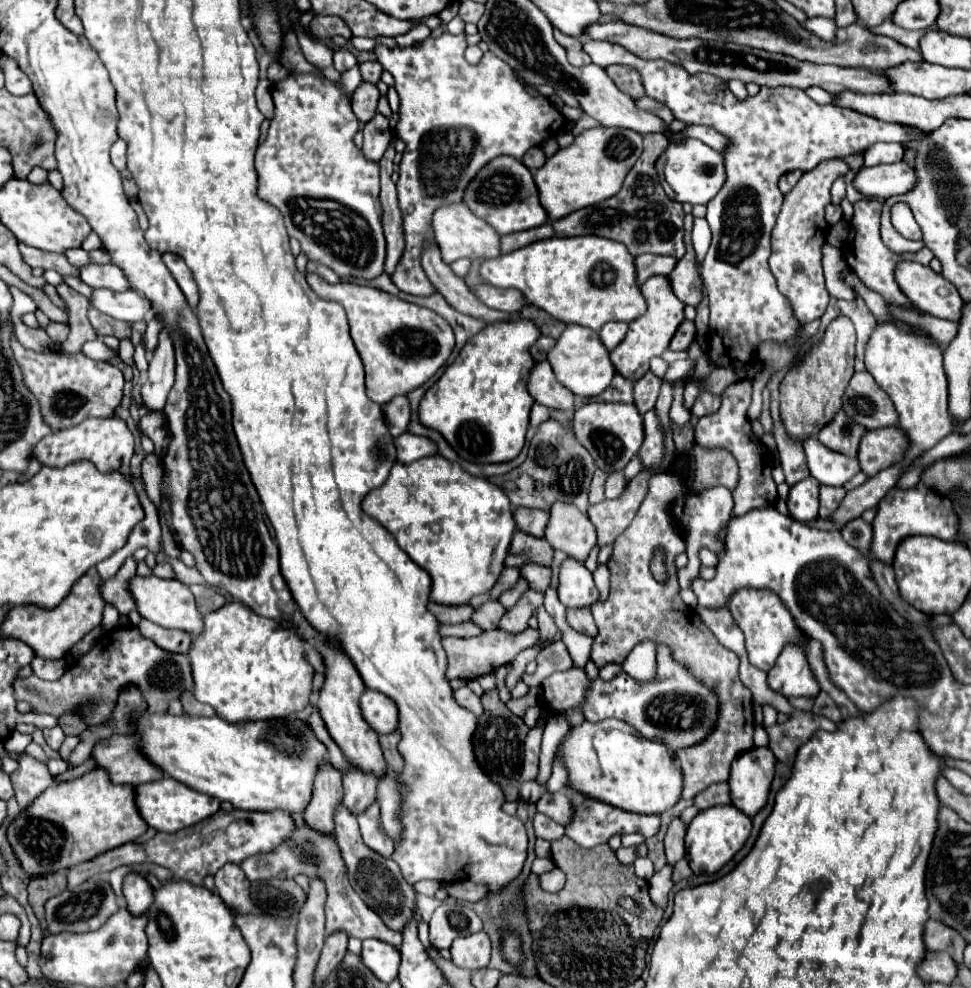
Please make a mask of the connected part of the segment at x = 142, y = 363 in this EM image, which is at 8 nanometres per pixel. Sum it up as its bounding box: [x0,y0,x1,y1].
[134,343,148,374]

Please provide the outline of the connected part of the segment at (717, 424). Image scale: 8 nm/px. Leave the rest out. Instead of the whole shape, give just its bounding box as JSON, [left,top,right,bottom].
[696,381,776,515]

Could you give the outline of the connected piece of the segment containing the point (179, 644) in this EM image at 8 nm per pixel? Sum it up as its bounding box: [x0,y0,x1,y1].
[136,619,192,653]

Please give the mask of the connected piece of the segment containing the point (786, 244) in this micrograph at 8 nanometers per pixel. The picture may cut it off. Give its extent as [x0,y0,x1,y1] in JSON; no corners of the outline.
[770,159,848,325]

